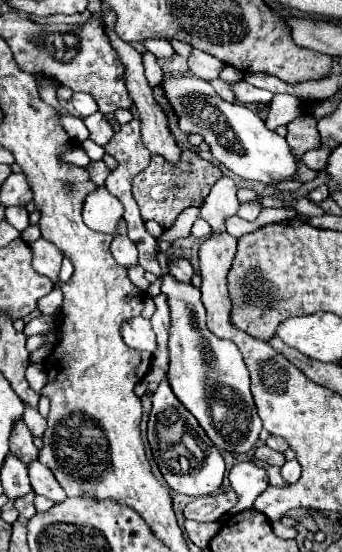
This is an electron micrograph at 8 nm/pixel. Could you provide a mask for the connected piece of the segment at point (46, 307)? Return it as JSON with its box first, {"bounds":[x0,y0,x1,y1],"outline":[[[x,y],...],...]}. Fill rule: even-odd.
{"bounds":[38,286,64,316],"outline":[[[56,286],[50,294],[46,294],[46,296],[42,296],[42,298],[38,300],[38,310],[40,310],[42,314],[54,316],[54,314],[62,308],[62,304],[64,304],[64,294],[62,294],[62,290]]]}

